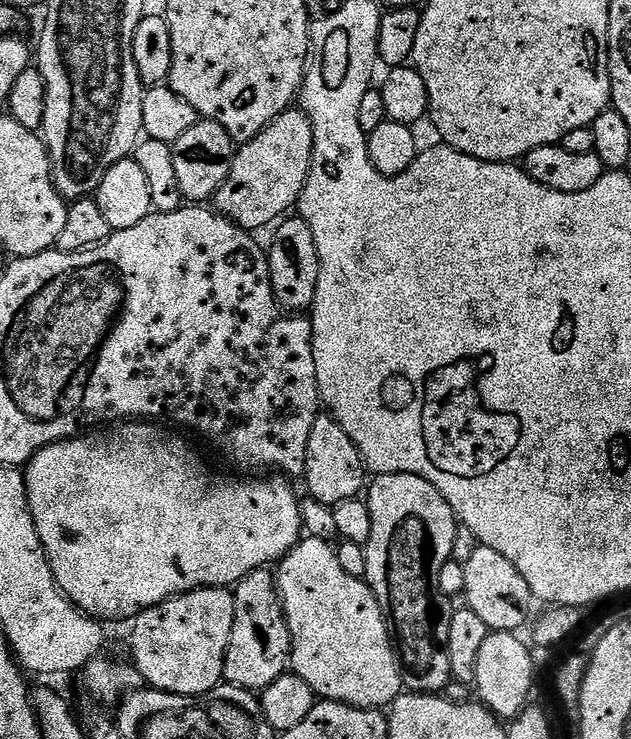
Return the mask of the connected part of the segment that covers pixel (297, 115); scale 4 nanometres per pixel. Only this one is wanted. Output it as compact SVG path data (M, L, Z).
M293 106L274 118L274 122L270 122L270 126L266 126L266 130L253 140L243 141L237 147L230 174L215 194L215 211L227 220L233 220L239 228L257 230L267 224L275 225L291 213L288 212L291 208L293 211L299 205L313 154L314 126L303 108Z

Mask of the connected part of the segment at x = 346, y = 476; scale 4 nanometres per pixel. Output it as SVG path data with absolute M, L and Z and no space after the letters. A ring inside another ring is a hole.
M331 414L316 417L314 430L310 430L310 442L306 450L306 466L302 483L308 492L320 504L335 506L347 500L357 499L366 488L366 469L360 451L350 440L350 434L342 428L339 421Z

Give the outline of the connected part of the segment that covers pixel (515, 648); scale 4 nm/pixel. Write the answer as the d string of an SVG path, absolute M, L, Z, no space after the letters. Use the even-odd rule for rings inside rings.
M489 631L482 651L478 654L475 695L479 703L504 722L515 720L518 713L529 707L528 695L532 692L532 679L536 676L536 668L532 665L533 649L527 643L524 645L518 637L516 632Z

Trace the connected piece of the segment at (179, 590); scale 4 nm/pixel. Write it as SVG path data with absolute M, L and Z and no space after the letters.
M124 422L119 426L109 427L107 430L97 431L95 434L81 434L71 440L60 440L57 444L51 444L46 446L38 453L33 460L28 461L26 467L23 469L24 485L26 486L26 494L28 495L28 505L30 506L30 514L34 518L34 526L38 530L38 538L42 542L44 552L48 556L50 562L50 570L54 574L54 578L58 582L58 586L63 590L65 596L80 609L81 612L87 612L89 616L101 621L107 622L107 620L128 620L140 615L141 612L145 612L147 608L153 608L162 603L163 600L169 600L175 596L181 596L187 592L193 592L199 588L228 588L229 586L235 586L240 583L242 578L246 578L251 572L263 569L265 566L275 565L277 562L283 560L284 556L302 539L302 533L300 533L300 527L304 524L304 516L300 513L300 500L296 497L296 492L292 489L293 481L285 478L280 474L268 474L265 480L239 480L236 476L212 476L210 469L204 465L204 460L183 440L180 436L175 436L172 432L167 432L164 428L159 428L159 423L156 422Z

